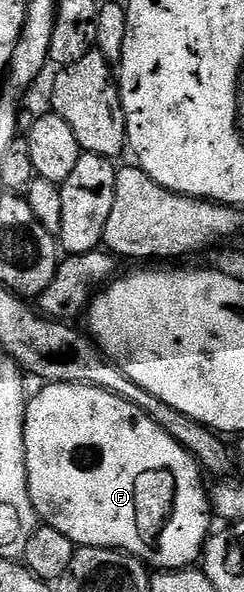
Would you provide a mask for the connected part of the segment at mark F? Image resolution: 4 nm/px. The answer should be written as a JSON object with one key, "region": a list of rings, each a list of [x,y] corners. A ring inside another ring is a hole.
{"region":[[[44,387],[44,390],[37,397],[35,394],[29,400],[29,416],[24,424],[28,494],[32,500],[32,506],[36,509],[37,518],[43,524],[62,531],[62,535],[66,535],[66,539],[70,539],[78,547],[89,545],[90,547],[102,547],[103,549],[119,549],[132,554],[133,557],[140,558],[145,565],[155,567],[160,571],[186,569],[195,566],[201,560],[205,544],[210,536],[210,530],[213,528],[213,526],[211,527],[212,521],[214,522],[213,514],[210,512],[210,493],[206,485],[204,489],[205,474],[202,472],[200,462],[187,449],[181,447],[173,437],[166,435],[166,431],[162,431],[162,427],[158,427],[158,423],[154,423],[154,419],[150,419],[146,415],[146,411],[134,407],[134,403],[130,403],[110,391],[105,389],[95,390],[96,405],[87,405],[84,401],[67,401],[60,394],[63,392],[60,391],[56,391],[56,394],[52,397],[51,391],[53,392],[51,388]]]}

